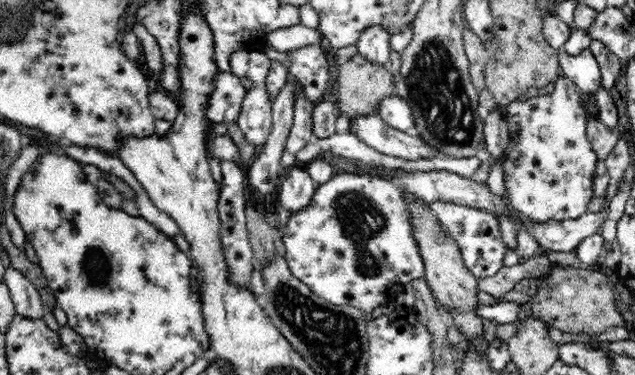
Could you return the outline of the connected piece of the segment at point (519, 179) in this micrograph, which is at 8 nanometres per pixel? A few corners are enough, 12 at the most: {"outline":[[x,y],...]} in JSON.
{"outline":[[577,87],[505,107],[507,197],[530,223],[576,220],[599,159]]}

